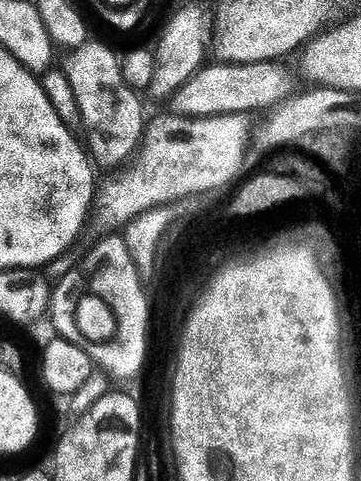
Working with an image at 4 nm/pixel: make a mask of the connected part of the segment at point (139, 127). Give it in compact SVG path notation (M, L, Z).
M87 40L69 51L66 59L61 59L61 69L66 71L68 84L76 92L76 104L80 104L80 116L85 133L90 133L88 150L99 167L116 168L135 153L147 127L148 115L142 111L139 91L128 88L122 75L122 59L110 46L102 42Z

